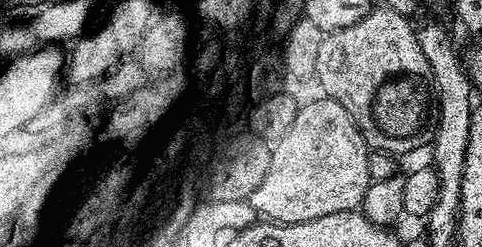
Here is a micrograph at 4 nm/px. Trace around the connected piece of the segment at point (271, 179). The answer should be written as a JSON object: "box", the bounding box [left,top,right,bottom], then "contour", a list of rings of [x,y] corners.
{"box":[252,100,372,226],"contour":[[[326,100],[326,103],[311,116],[310,123],[308,123],[306,127],[304,126],[305,125],[289,139],[288,145],[285,147],[287,150],[283,152],[282,159],[280,159],[279,162],[277,159],[277,161],[273,163],[272,171],[267,175],[265,185],[263,185],[262,189],[257,194],[253,195],[252,198],[252,203],[254,202],[255,208],[266,217],[263,219],[269,220],[274,224],[291,226],[297,222],[316,222],[319,218],[332,218],[339,214],[357,211],[359,207],[365,203],[367,194],[372,187],[372,181],[369,174],[369,158],[372,150],[366,141],[366,137],[362,134],[362,129],[355,124],[353,116],[347,112],[345,106],[342,106],[333,100]]]}

